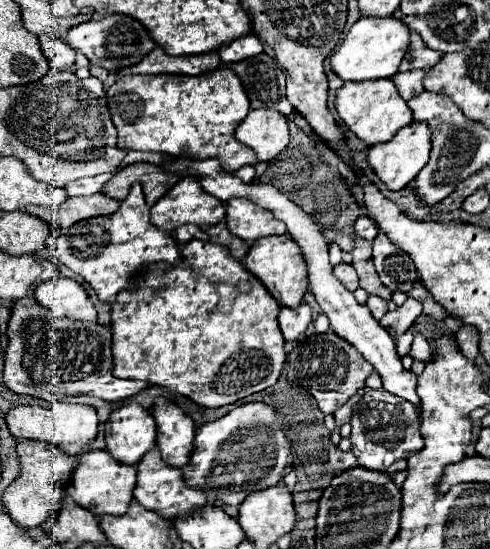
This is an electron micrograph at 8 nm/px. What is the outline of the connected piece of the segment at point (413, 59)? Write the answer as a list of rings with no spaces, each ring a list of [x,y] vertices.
[[[412,31],[410,49],[408,49],[404,61],[400,63],[400,71],[414,71],[414,69],[430,71],[440,61],[440,57],[442,57],[442,53],[436,53],[434,49],[428,49],[424,45],[424,41],[420,41],[420,35],[416,31]]]

